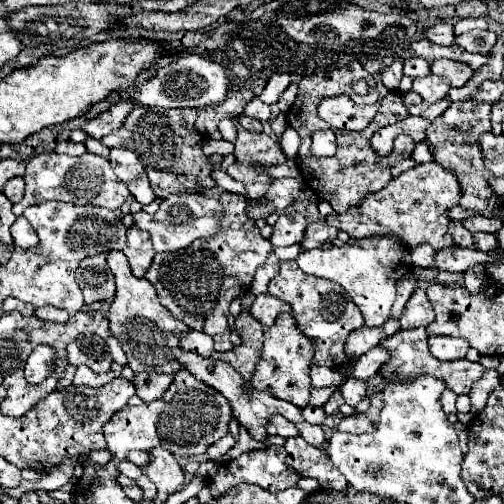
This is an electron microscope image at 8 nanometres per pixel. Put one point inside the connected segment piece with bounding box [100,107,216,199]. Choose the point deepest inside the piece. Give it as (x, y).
(166, 142)

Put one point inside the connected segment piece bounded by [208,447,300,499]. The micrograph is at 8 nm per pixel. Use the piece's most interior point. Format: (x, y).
(265, 468)

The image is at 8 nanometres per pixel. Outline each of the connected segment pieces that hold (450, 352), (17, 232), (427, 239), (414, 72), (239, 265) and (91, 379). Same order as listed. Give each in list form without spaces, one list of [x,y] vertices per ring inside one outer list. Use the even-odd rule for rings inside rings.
[[[428,337],[430,353],[442,361],[464,359],[470,345],[462,337]]]
[[[18,217],[10,231],[12,231],[12,239],[14,239],[16,247],[28,249],[28,247],[36,247],[38,245],[38,235],[32,229],[32,225],[28,223],[26,217]]]
[[[430,161],[408,169],[398,179],[392,179],[388,187],[384,187],[378,193],[371,193],[358,207],[351,207],[341,215],[332,213],[326,217],[326,223],[346,231],[353,239],[396,233],[410,247],[430,243],[434,249],[444,249],[454,245],[446,229],[450,223],[446,211],[458,205],[458,201],[460,201],[460,187],[454,173],[450,169],[440,167],[436,161]]]
[[[420,57],[406,59],[406,61],[404,61],[404,75],[410,75],[410,77],[430,75],[430,65],[428,65],[424,59],[420,59]]]
[[[222,193],[220,203],[224,207],[222,231],[210,239],[200,239],[176,253],[156,253],[146,279],[154,285],[160,303],[190,329],[208,333],[214,339],[216,351],[234,349],[230,341],[228,307],[234,299],[250,291],[254,273],[262,267],[272,253],[272,243],[260,235],[260,229],[252,217],[248,217],[248,199],[238,193]]]
[[[80,365],[78,371],[76,371],[76,375],[74,375],[72,385],[80,385],[80,387],[100,387],[100,385],[104,385],[106,381],[110,381],[112,377],[114,377],[112,371],[110,371],[110,373],[104,373],[104,375],[96,375],[96,373],[92,373],[88,367]]]

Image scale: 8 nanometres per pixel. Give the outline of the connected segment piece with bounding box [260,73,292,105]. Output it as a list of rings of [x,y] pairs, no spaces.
[[[276,73],[276,75],[272,75],[270,81],[266,83],[260,99],[262,99],[264,103],[268,103],[268,105],[274,105],[274,103],[280,99],[280,95],[286,91],[286,87],[288,87],[290,81],[292,81],[292,79],[290,79],[288,73]]]

